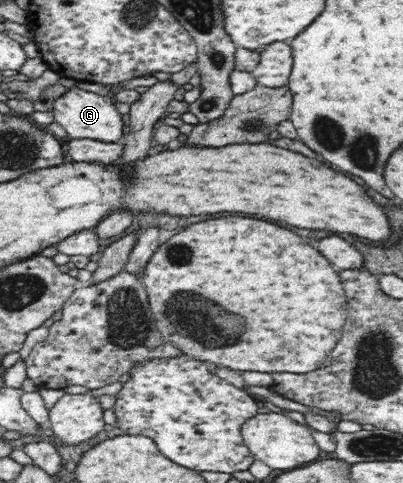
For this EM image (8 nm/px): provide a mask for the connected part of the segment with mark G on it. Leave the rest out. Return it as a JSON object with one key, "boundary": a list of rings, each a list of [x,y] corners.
{"boundary":[[[73,87],[53,102],[54,120],[64,128],[72,139],[90,139],[102,143],[121,142],[124,134],[124,120],[116,105],[95,92]]]}

